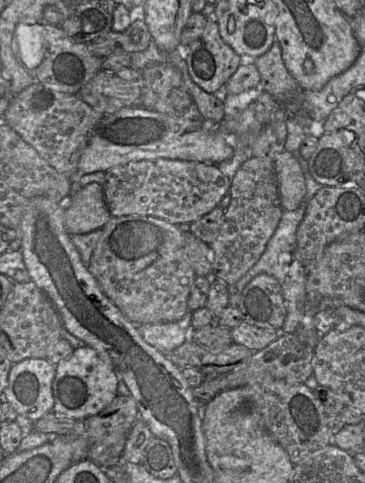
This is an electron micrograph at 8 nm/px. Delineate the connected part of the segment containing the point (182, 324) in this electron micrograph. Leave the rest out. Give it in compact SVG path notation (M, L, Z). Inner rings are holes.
M192 311L172 323L139 325L143 339L163 355L169 355L174 349L188 340L191 328Z

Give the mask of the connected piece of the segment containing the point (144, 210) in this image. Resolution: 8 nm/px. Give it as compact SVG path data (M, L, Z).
M153 159L129 162L105 172L102 185L111 217L153 216L171 224L192 223L208 214L229 195L232 175L212 163Z

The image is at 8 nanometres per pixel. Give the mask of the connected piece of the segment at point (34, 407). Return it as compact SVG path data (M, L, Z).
M28 358L13 364L8 376L8 385L2 393L4 401L10 403L20 417L32 422L39 420L52 412L54 406L52 382L55 372L56 366L46 359Z

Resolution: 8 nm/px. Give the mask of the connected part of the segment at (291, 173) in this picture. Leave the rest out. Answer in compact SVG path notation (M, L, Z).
M284 150L277 155L273 164L283 210L297 209L306 194L305 178L298 161L291 152Z

